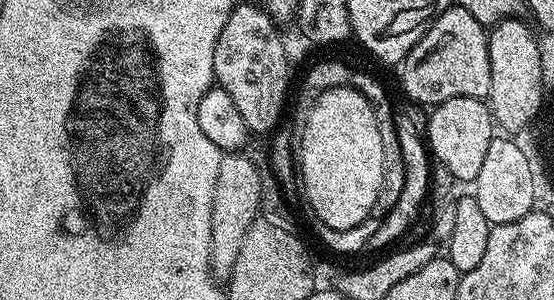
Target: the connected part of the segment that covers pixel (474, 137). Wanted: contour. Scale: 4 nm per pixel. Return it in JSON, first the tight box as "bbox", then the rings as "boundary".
{"bbox":[427,97,495,185],"boundary":[[[451,97],[451,101],[436,104],[427,115],[427,142],[432,158],[442,163],[457,179],[466,185],[479,177],[479,168],[491,149],[495,137],[495,120],[488,102],[471,97]]]}

